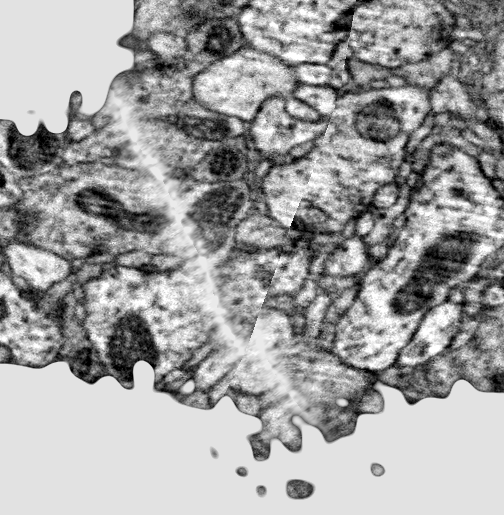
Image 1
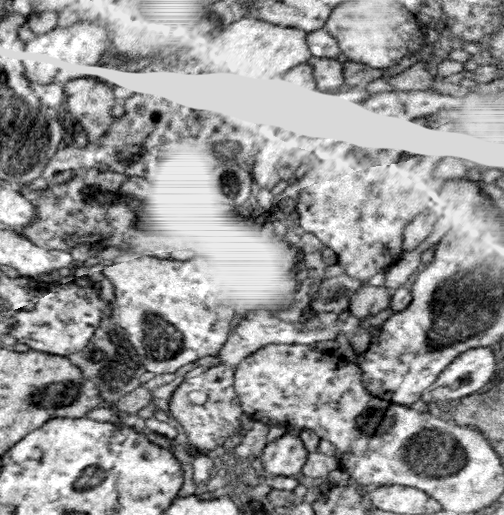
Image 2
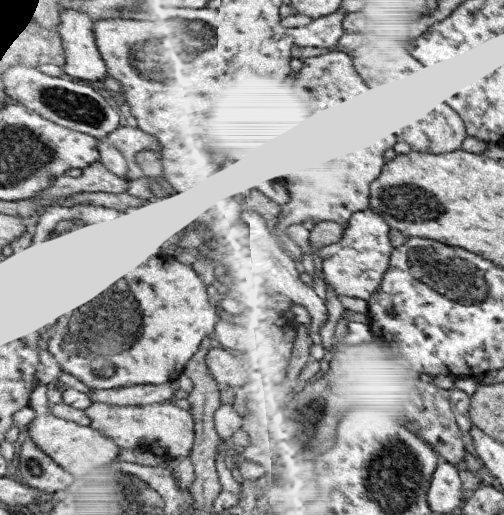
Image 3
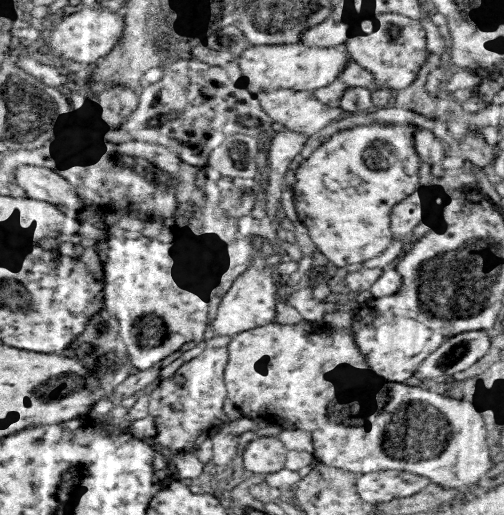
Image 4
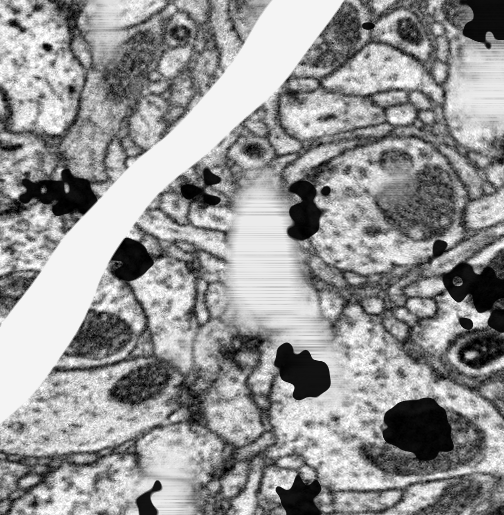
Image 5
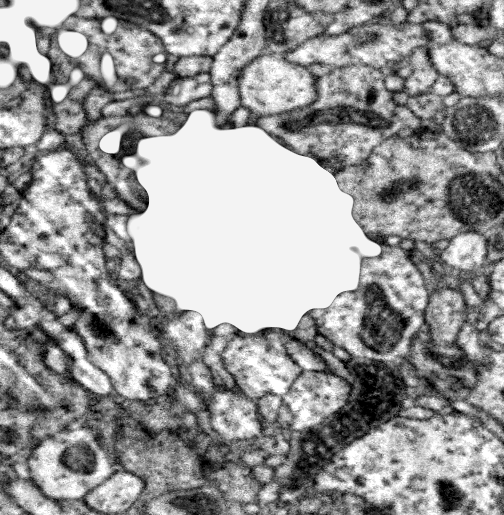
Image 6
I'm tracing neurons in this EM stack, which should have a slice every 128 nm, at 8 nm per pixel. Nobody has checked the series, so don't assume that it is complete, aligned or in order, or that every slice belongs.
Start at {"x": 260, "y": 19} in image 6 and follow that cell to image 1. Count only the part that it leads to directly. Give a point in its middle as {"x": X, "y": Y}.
{"x": 275, "y": 133}

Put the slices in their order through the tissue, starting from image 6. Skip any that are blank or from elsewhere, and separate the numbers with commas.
6, 1, 2, 4, 5, 3

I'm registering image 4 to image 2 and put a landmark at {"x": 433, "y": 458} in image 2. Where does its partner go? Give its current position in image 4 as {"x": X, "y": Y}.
{"x": 415, "y": 443}

